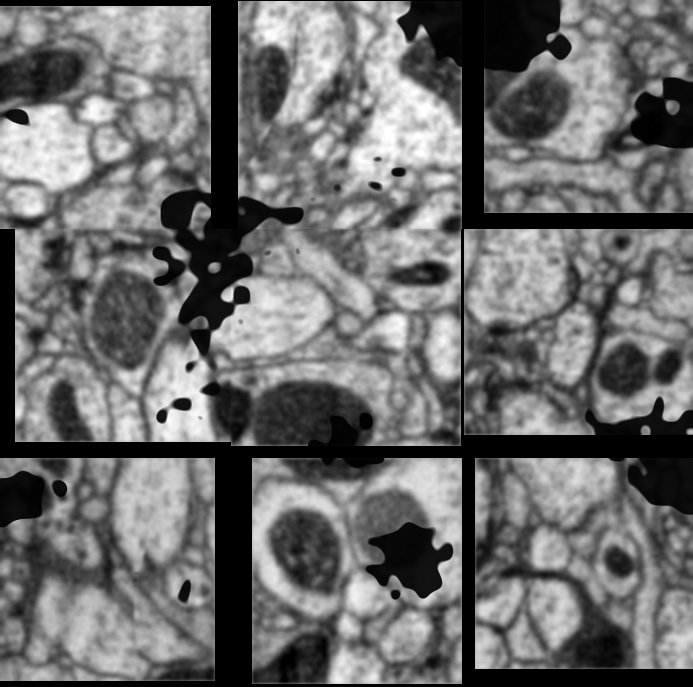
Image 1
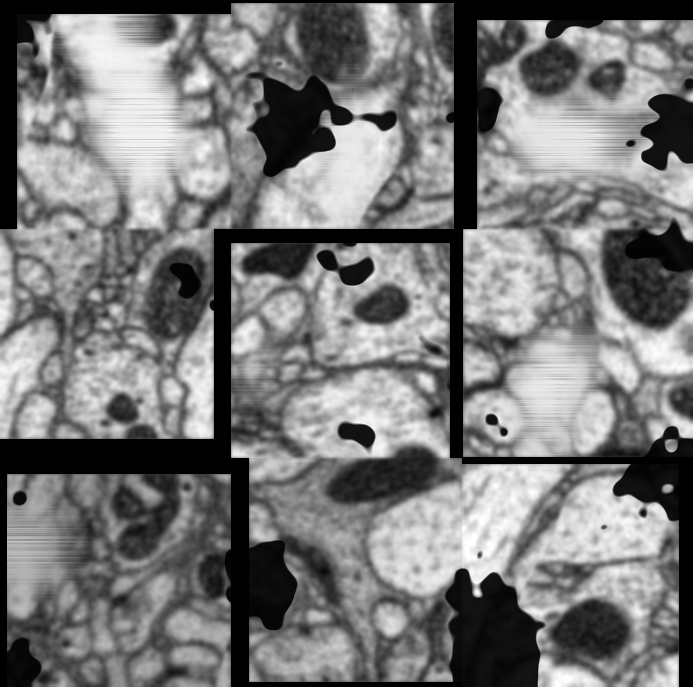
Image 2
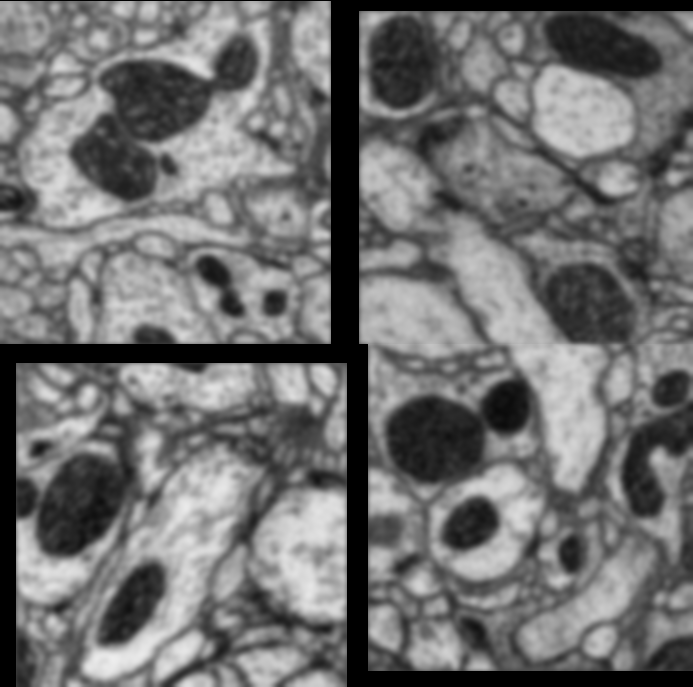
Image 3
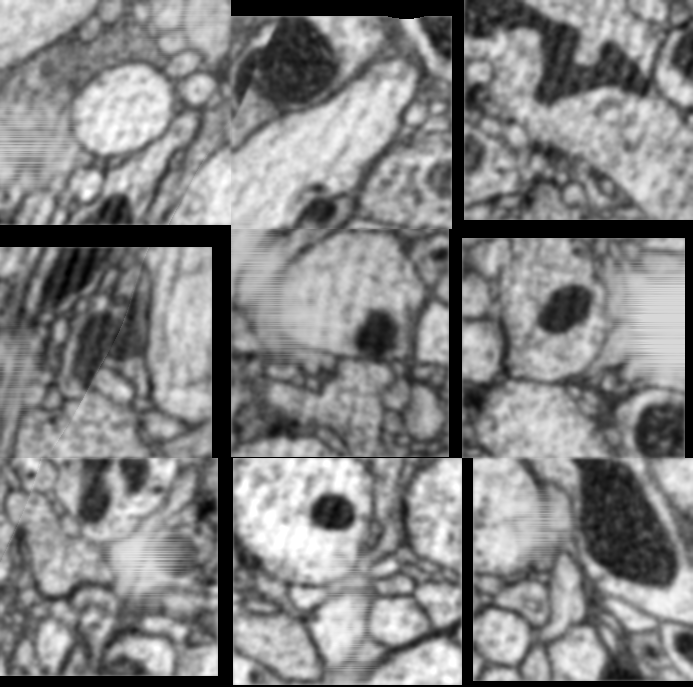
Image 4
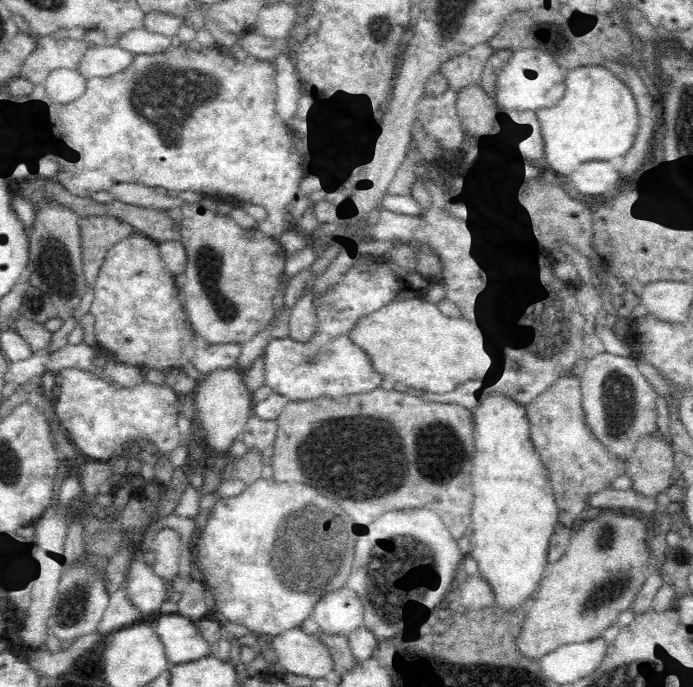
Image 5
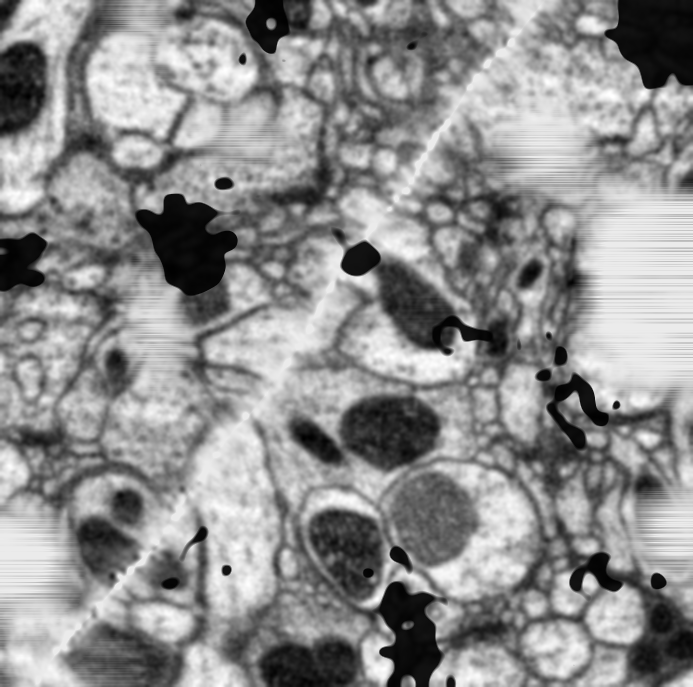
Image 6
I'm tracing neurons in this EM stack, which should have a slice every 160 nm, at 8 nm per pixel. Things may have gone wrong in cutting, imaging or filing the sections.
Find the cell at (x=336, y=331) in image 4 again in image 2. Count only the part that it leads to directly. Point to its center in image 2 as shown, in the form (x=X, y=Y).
(x=614, y=519)

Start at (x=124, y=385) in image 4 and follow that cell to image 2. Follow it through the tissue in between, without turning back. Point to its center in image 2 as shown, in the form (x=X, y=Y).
(x=134, y=337)

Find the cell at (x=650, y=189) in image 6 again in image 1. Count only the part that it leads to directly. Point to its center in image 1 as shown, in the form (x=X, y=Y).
(x=580, y=202)

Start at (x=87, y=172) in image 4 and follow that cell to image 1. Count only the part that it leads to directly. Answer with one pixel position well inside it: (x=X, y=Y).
(x=27, y=201)

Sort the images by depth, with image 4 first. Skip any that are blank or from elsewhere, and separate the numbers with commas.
4, 2, 3, 1, 5, 6

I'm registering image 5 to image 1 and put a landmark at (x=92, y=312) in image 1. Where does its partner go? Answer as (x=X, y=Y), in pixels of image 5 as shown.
(x=575, y=314)

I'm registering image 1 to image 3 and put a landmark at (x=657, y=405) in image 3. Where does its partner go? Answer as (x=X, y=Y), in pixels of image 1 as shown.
(x=73, y=477)

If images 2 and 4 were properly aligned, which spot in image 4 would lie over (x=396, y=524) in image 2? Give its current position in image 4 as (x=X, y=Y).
(x=89, y=113)

